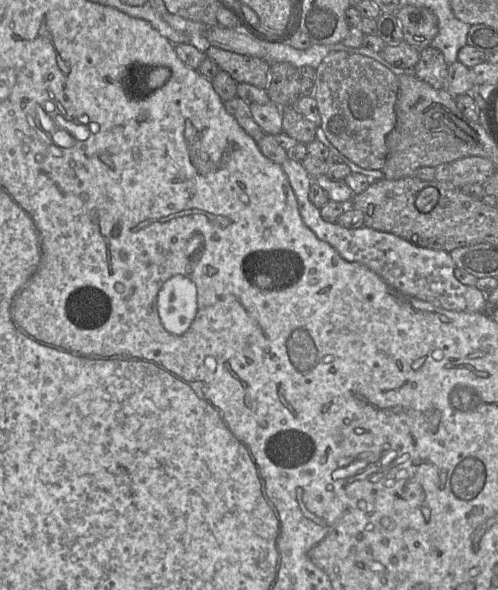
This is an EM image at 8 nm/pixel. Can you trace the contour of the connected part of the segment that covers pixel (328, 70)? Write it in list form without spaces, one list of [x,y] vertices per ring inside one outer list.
[[[344,51],[329,53],[315,72],[314,99],[321,117],[319,129],[358,166],[382,170],[387,156],[387,136],[396,124],[399,77],[374,59]]]

